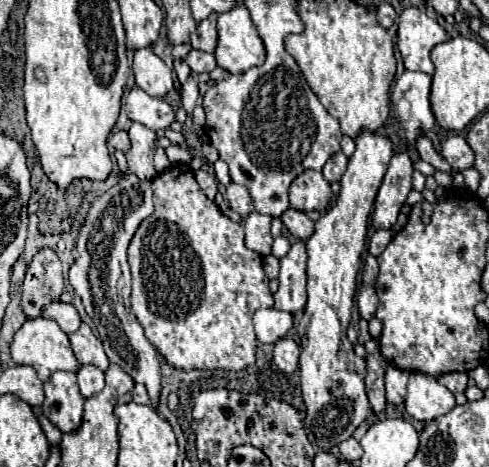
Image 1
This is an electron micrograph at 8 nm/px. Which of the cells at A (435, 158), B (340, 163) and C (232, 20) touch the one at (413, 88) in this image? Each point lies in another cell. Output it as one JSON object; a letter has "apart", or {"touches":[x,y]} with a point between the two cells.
{"A":{"touches":[419,133]},"B":"apart","C":"apart"}

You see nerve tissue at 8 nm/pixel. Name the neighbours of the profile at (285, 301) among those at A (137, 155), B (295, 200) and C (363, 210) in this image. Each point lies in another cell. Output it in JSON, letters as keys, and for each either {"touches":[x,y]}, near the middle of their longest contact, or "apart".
{"A":"apart","B":"apart","C":{"touches":[306,281]}}

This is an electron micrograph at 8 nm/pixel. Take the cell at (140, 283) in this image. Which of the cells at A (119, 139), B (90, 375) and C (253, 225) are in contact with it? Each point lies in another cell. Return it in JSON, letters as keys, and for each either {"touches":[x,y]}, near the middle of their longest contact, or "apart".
{"A":"apart","B":"apart","C":{"touches":[246,245]}}

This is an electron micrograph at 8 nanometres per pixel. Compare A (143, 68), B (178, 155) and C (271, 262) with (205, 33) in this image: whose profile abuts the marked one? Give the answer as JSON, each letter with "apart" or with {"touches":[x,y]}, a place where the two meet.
{"A":"apart","B":"apart","C":"apart"}

